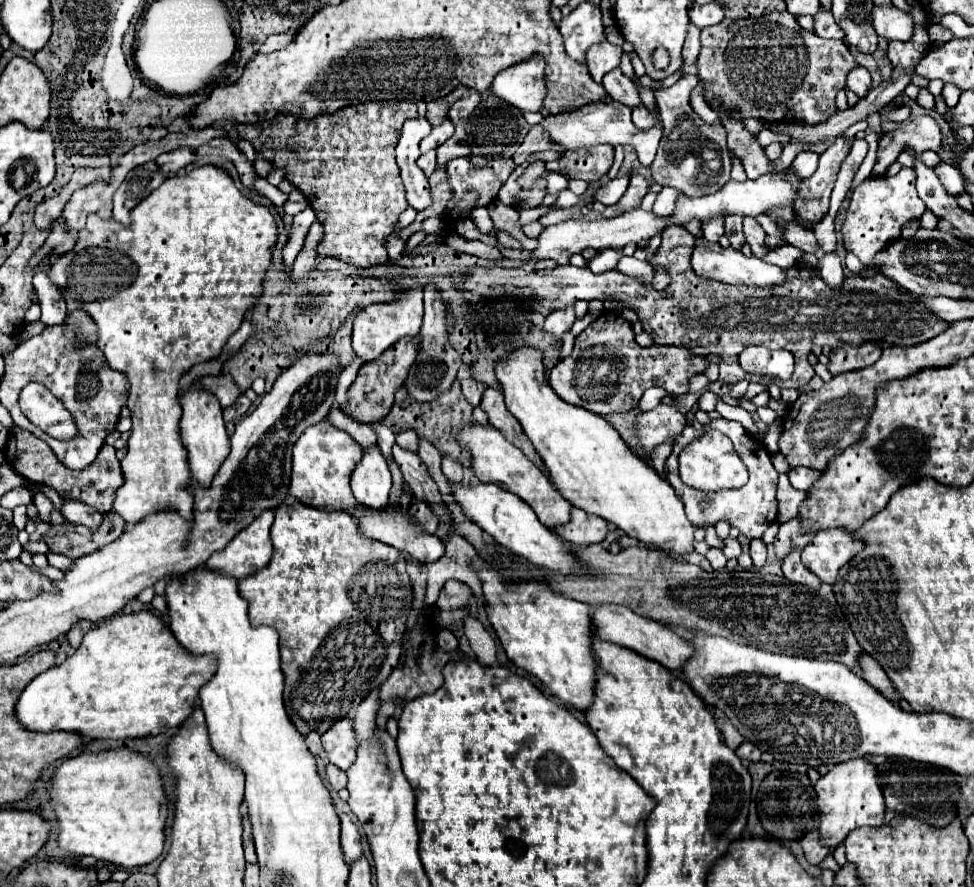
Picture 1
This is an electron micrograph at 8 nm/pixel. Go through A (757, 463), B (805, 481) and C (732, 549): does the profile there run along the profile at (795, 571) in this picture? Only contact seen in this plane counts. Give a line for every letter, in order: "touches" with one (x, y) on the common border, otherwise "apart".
A: apart
B: apart
C: apart

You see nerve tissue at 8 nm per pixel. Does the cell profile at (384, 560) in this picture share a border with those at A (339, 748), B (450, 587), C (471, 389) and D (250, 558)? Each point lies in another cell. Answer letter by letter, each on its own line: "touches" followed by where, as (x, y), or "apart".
A: touches (336, 721)
B: apart
C: apart
D: touches (271, 553)

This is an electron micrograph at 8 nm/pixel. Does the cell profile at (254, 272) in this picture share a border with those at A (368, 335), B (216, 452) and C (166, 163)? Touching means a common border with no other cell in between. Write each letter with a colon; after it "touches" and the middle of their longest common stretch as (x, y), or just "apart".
A: apart
B: touches (182, 441)
C: touches (174, 174)

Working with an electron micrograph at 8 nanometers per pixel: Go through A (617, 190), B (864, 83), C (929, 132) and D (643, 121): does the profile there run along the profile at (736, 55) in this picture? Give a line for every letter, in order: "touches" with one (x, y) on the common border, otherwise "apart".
A: apart
B: touches (847, 75)
C: apart
D: apart

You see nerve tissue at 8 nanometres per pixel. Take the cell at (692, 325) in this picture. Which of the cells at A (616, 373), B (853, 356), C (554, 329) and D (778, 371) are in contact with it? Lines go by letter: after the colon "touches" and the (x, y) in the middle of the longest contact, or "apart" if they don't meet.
A: touches (678, 345)
B: touches (856, 344)
C: touches (558, 307)
D: touches (754, 373)

